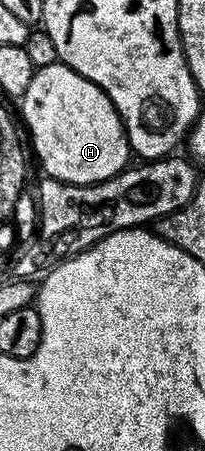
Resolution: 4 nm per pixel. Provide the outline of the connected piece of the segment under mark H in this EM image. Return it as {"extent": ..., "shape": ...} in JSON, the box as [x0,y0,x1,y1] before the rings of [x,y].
{"extent":[20,62,132,185],"shape":[[[53,62],[35,70],[28,89],[20,97],[22,119],[46,170],[43,172],[51,179],[76,185],[99,183],[119,175],[131,162],[132,152],[118,111],[96,84],[65,63]]]}

